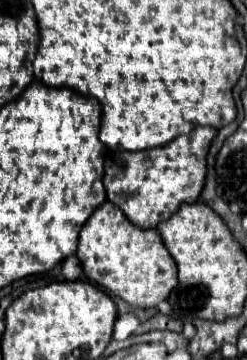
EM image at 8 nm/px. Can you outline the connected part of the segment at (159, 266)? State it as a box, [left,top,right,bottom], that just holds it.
[75,200,177,308]

